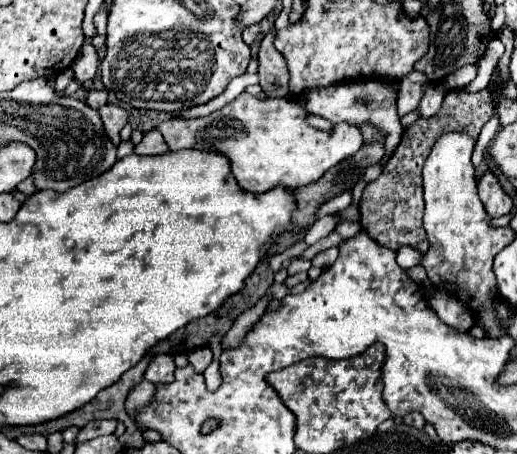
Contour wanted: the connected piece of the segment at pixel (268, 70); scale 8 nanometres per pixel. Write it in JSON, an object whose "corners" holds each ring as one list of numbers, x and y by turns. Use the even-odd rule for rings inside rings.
{"corners":[[275,30,267,32,259,48,259,84,269,98,289,94,289,70,283,54,273,46]]}

